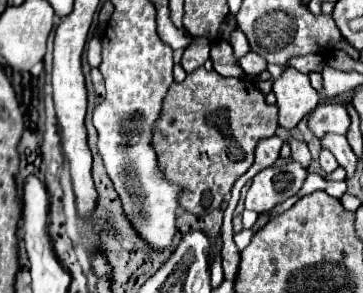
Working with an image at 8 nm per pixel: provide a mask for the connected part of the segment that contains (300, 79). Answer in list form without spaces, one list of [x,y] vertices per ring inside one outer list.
[[[286,66],[282,76],[274,82],[274,94],[280,108],[280,126],[284,128],[294,128],[320,102],[308,74],[292,70],[292,66]]]

